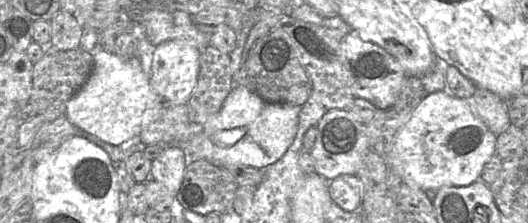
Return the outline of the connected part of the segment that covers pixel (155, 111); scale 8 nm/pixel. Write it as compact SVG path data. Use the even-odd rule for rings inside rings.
M99 46L91 53L94 60L92 73L67 102L67 119L82 133L118 146L123 151L141 147L140 134L143 128L158 118L162 99L152 89L149 76L139 64L130 64Z

